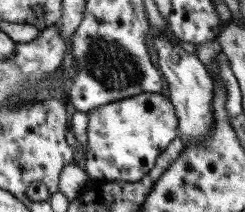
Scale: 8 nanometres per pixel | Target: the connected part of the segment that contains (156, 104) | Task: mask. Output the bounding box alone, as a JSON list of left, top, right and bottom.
[82,93,178,182]

